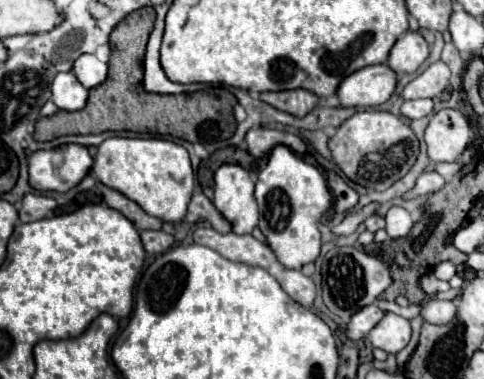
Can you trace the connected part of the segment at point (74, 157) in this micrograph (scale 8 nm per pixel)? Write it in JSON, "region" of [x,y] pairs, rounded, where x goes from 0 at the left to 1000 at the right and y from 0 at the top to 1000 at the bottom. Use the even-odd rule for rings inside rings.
{"region":[[[140,377],[99,398],[74,398],[58,420],[62,488],[74,504],[145,504],[186,451],[190,414],[178,388]]]}

